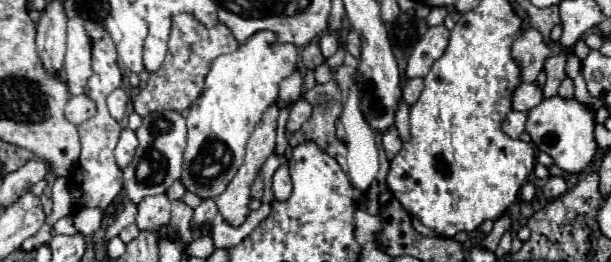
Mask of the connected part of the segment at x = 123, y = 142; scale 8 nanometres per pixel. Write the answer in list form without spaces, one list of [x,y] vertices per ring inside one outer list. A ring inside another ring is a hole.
[[[122,130],[122,136],[118,140],[118,146],[114,150],[114,158],[116,158],[116,164],[118,168],[126,168],[130,162],[132,162],[132,156],[136,152],[136,146],[138,146],[138,140],[136,140],[136,134],[132,130]]]

